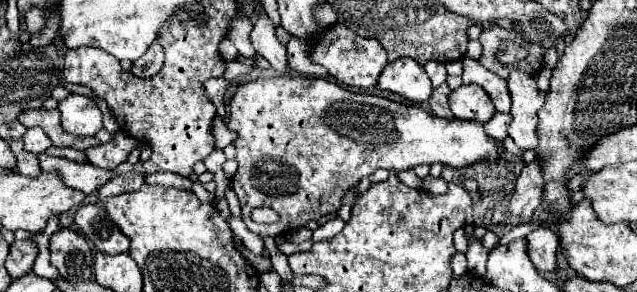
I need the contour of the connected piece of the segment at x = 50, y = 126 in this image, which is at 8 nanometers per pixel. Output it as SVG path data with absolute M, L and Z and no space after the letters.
M46 108L22 110L16 120L20 124L24 124L26 128L40 126L48 134L48 138L54 142L54 146L70 146L76 150L86 150L90 146L100 144L96 138L80 138L80 136L72 136L72 134L64 132L60 126L60 112L58 110L46 110Z

